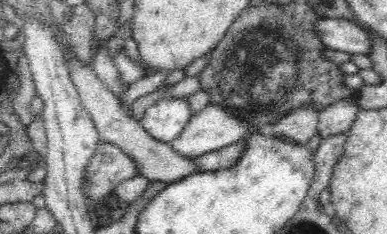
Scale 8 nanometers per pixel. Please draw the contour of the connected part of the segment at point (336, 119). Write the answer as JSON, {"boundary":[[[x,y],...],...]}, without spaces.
{"boundary":[[[356,94],[325,107],[318,119],[317,128],[321,138],[346,133],[352,127],[359,110]]]}

